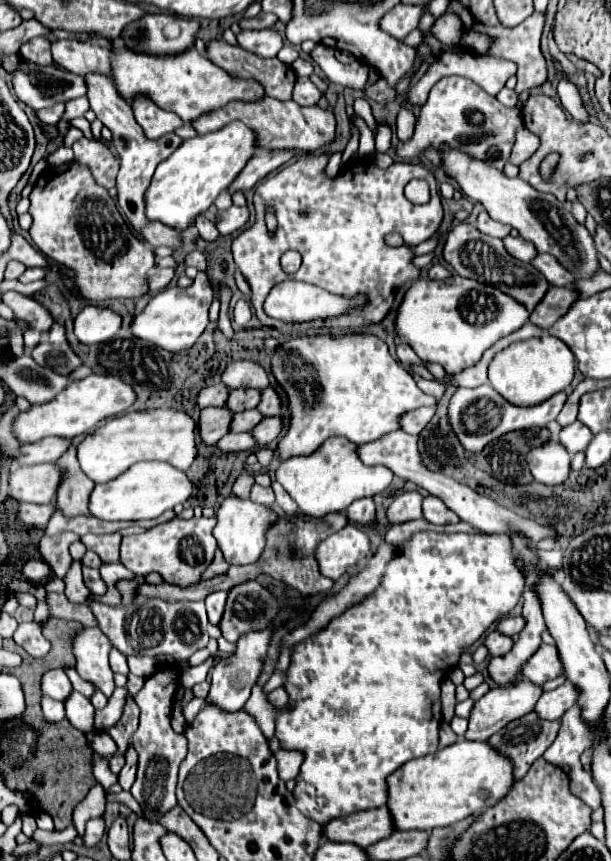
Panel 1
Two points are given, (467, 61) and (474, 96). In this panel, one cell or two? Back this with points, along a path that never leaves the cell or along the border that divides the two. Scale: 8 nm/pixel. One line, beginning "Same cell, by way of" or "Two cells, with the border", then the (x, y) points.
Two cells, with the border (420, 107), (426, 103), (431, 89), (442, 78), (455, 75), (472, 80), (484, 92), (496, 97)

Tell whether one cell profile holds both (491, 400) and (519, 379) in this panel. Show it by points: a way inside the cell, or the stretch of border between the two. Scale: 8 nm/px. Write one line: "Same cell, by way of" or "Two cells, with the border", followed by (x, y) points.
Two cells, with the border (489, 383), (510, 404), (525, 407), (541, 405), (542, 402), (553, 397), (554, 394), (565, 391)

